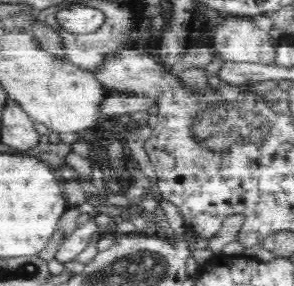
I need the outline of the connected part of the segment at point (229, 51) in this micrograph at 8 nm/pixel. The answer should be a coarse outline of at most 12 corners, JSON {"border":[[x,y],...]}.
{"border":[[251,18],[214,33],[224,61],[273,64],[278,43]]}

